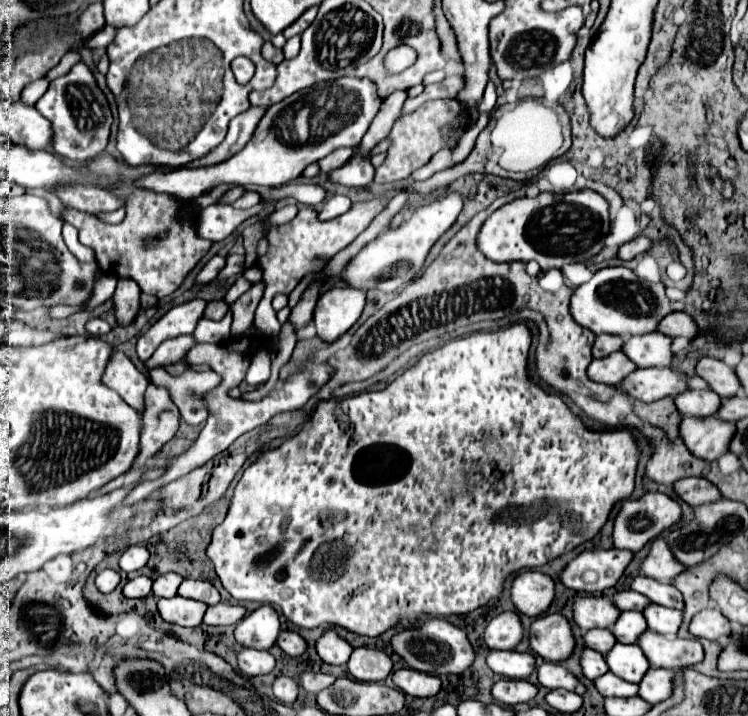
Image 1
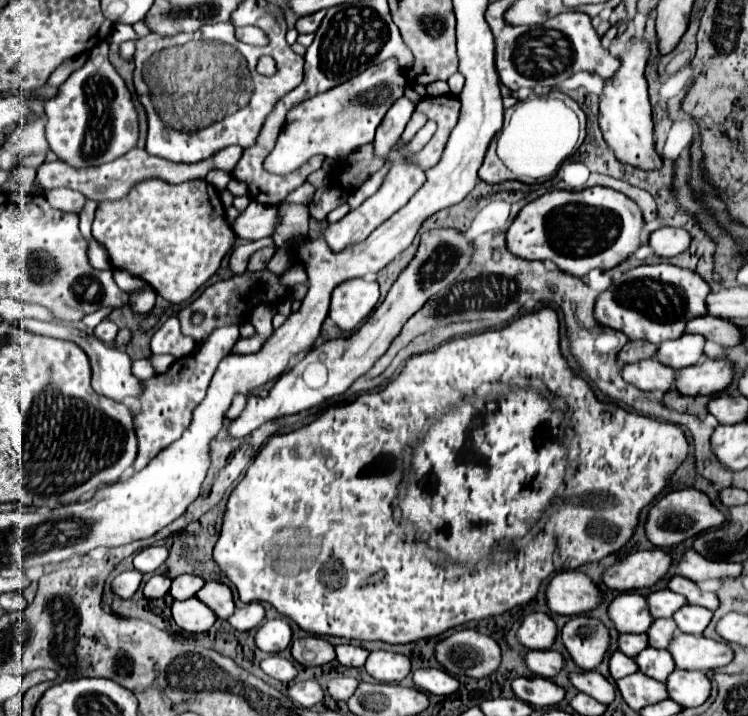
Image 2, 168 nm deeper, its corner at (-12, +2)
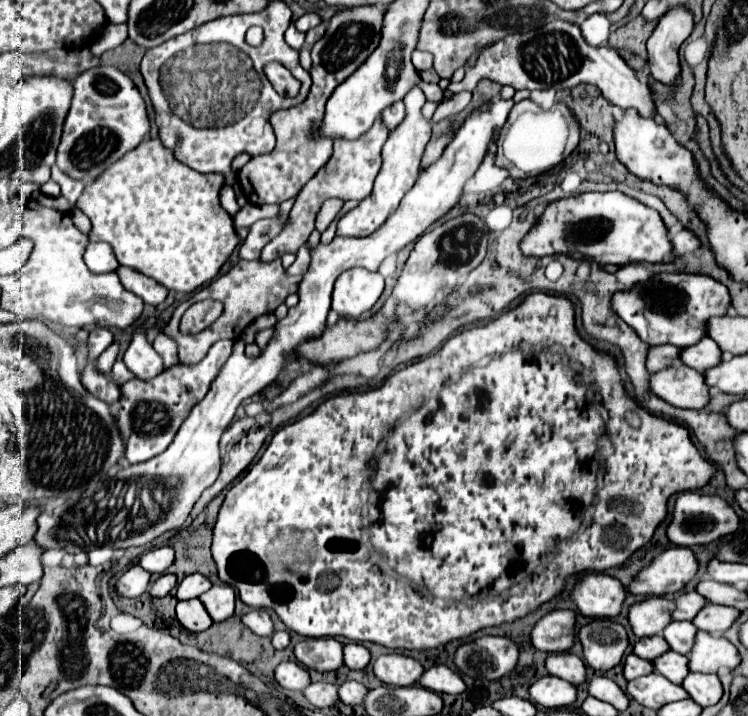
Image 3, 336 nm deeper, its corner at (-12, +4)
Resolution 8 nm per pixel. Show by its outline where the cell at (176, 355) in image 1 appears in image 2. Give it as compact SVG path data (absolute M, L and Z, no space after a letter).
M134 360L132 362L132 372L134 376L138 376L140 380L146 380L146 378L152 378L156 372L154 372L154 366L150 360Z

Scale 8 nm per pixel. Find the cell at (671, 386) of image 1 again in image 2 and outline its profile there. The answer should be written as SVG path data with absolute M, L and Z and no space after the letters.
M706 358L706 362L698 366L688 366L674 372L676 372L674 390L684 396L694 396L694 394L712 396L722 392L732 380L732 364L710 358Z

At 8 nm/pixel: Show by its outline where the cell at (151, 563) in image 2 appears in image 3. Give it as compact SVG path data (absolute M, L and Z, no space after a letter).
M170 546L154 548L140 558L140 566L152 574L164 574L174 562L174 550Z

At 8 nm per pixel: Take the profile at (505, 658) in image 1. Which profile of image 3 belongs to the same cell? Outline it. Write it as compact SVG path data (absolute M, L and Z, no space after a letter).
M564 652L564 654L550 654L548 660L546 660L546 668L552 676L560 676L568 682L572 682L574 686L580 686L586 682L586 666L584 662L570 654L570 652Z

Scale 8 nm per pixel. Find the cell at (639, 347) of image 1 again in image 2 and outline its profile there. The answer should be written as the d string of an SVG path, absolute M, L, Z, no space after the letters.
M682 334L680 338L662 342L654 354L658 362L662 362L668 368L684 368L692 366L704 350L704 336L700 334Z

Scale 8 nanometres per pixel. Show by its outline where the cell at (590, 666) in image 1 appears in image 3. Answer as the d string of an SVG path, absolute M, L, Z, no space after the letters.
M630 654L626 658L626 666L624 666L624 678L626 680L632 680L632 678L638 678L638 676L644 676L644 674L652 674L652 672L654 672L652 662L642 660L636 654Z

